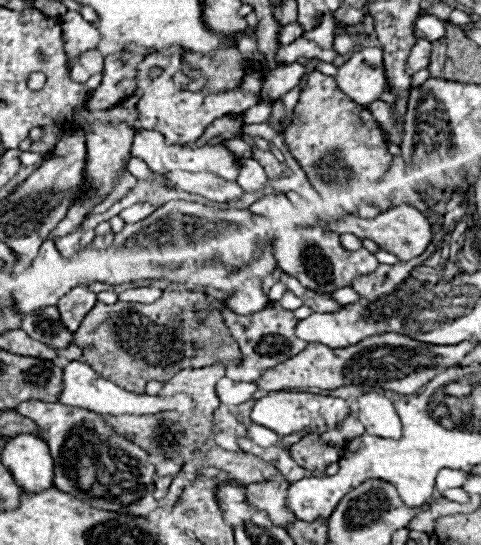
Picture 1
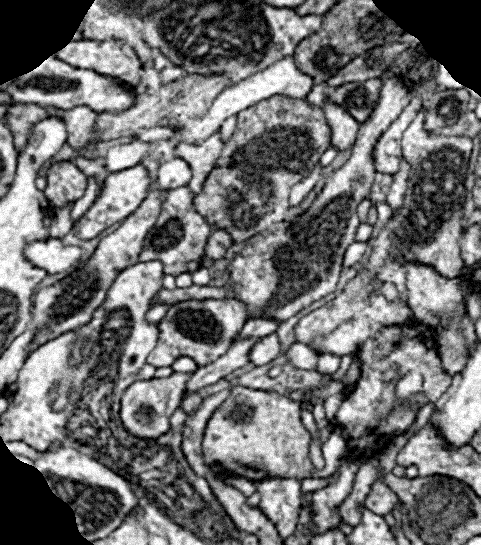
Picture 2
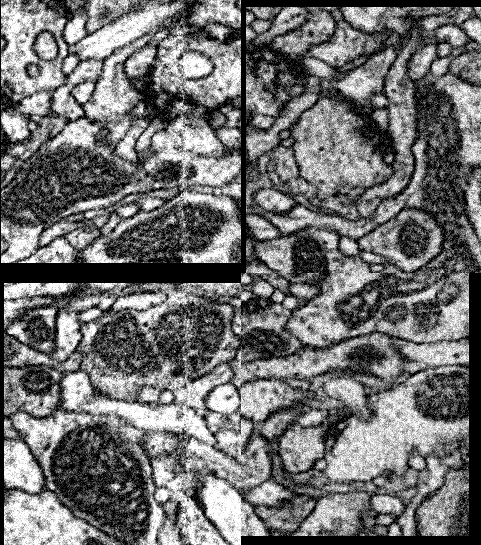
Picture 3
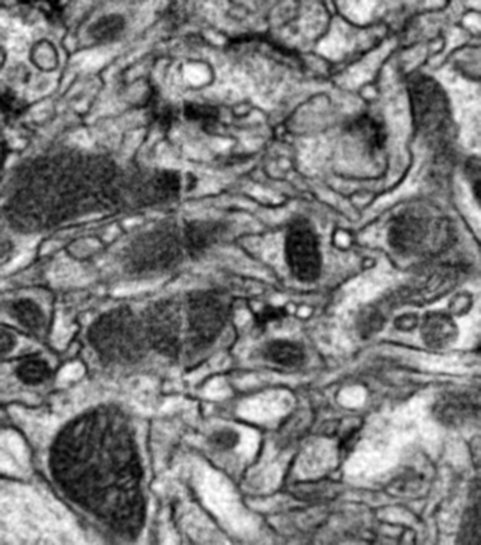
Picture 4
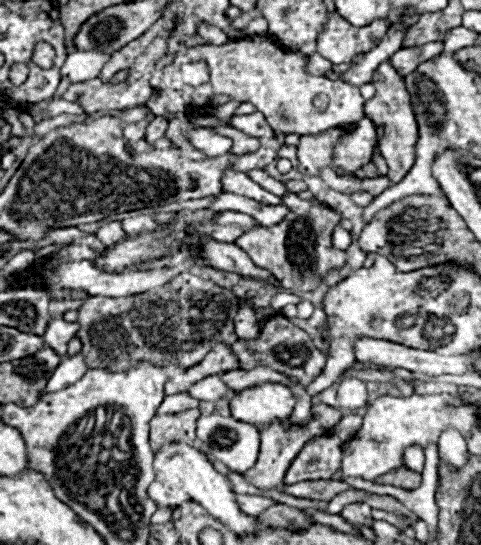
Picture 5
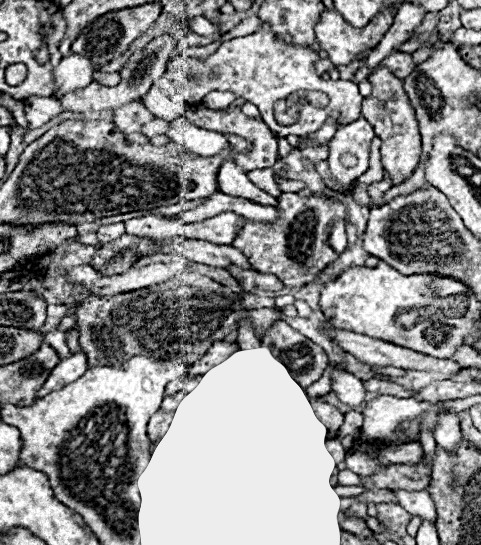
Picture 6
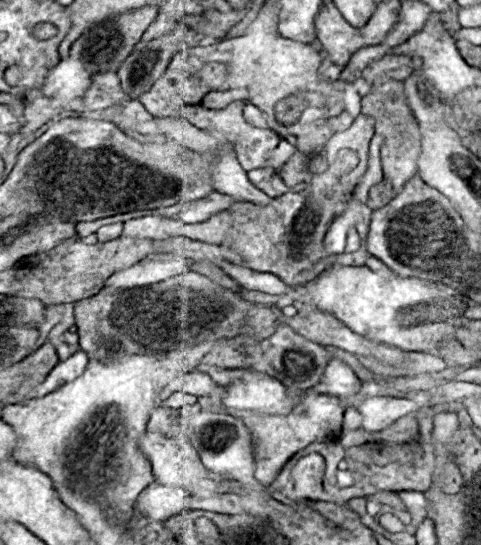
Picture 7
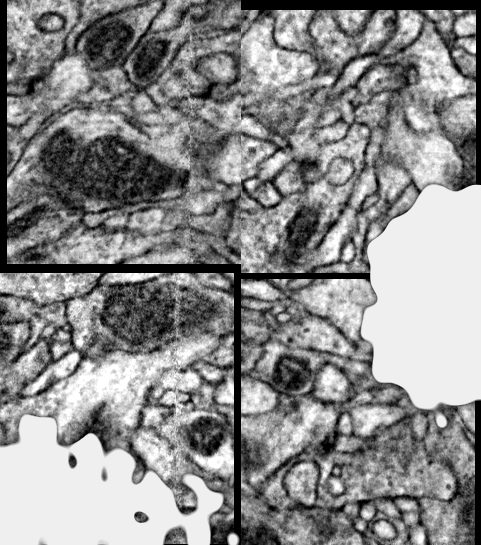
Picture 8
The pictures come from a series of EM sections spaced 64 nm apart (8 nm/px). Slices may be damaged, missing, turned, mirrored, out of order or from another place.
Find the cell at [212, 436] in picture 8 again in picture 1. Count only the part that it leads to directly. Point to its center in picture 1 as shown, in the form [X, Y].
[265, 438]

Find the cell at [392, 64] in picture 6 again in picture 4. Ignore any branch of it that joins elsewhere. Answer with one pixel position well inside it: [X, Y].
[411, 58]

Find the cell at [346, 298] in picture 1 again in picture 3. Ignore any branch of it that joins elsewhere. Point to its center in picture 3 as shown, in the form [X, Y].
[304, 291]

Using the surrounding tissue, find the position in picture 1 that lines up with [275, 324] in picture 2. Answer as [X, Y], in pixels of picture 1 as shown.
[244, 213]

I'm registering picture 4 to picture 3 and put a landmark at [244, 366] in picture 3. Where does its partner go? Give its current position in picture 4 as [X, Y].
[257, 376]

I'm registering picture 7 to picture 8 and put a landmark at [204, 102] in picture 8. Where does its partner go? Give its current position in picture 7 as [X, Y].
[197, 111]

